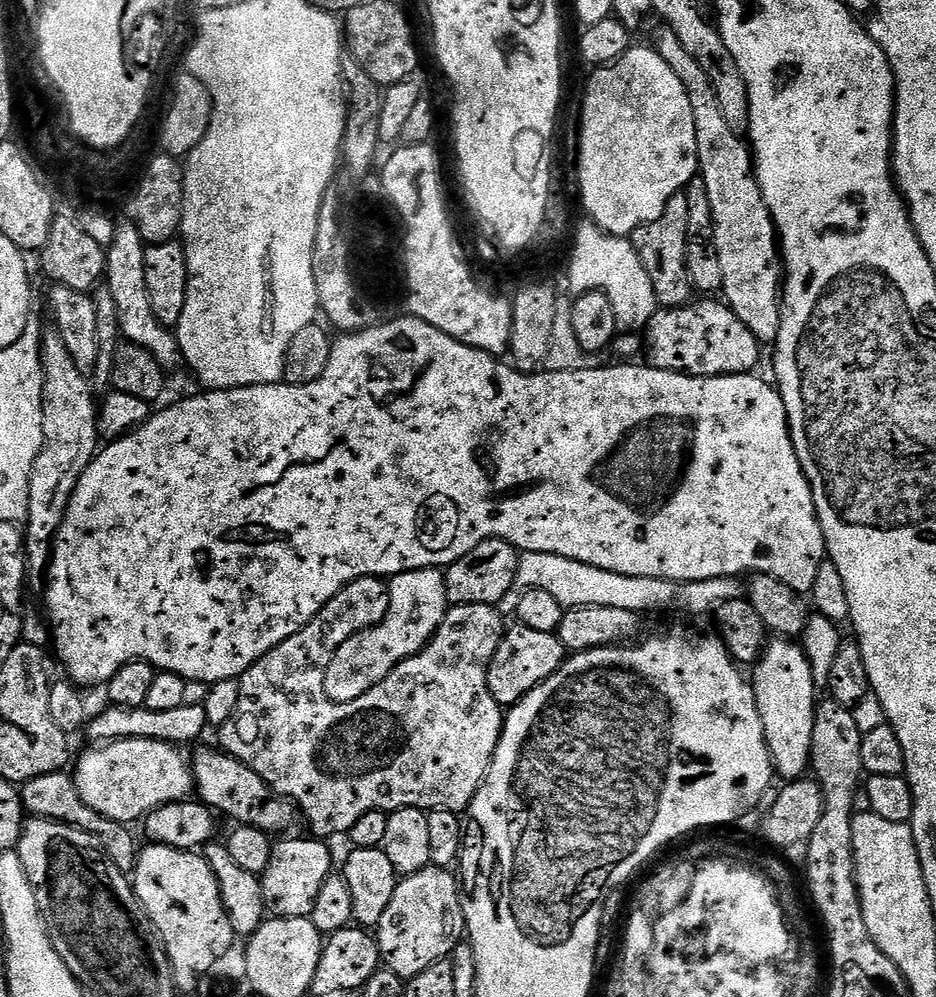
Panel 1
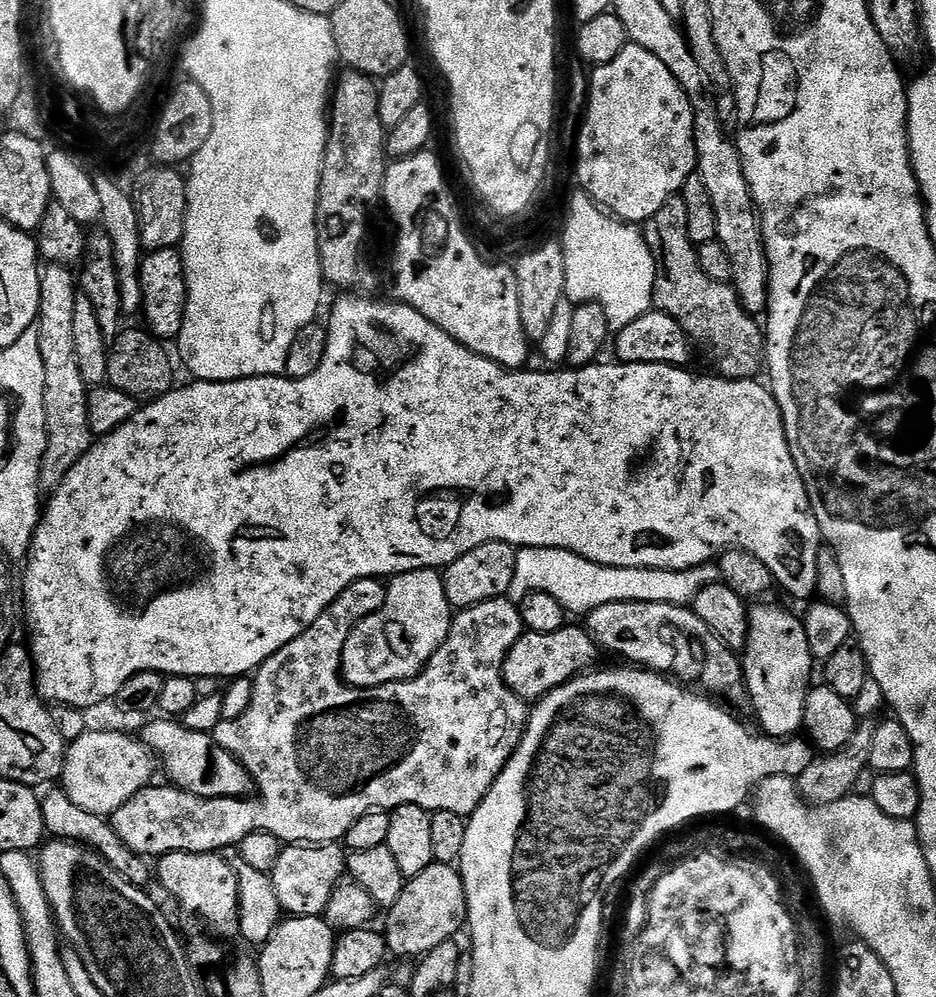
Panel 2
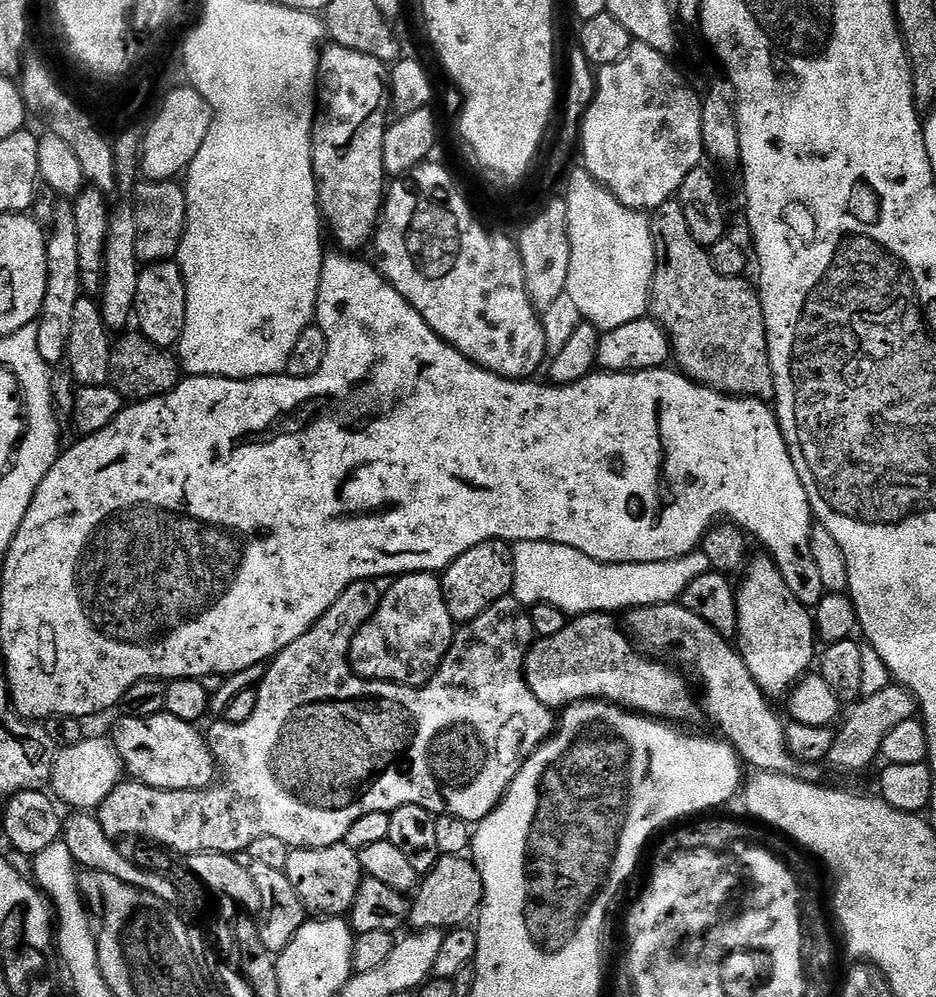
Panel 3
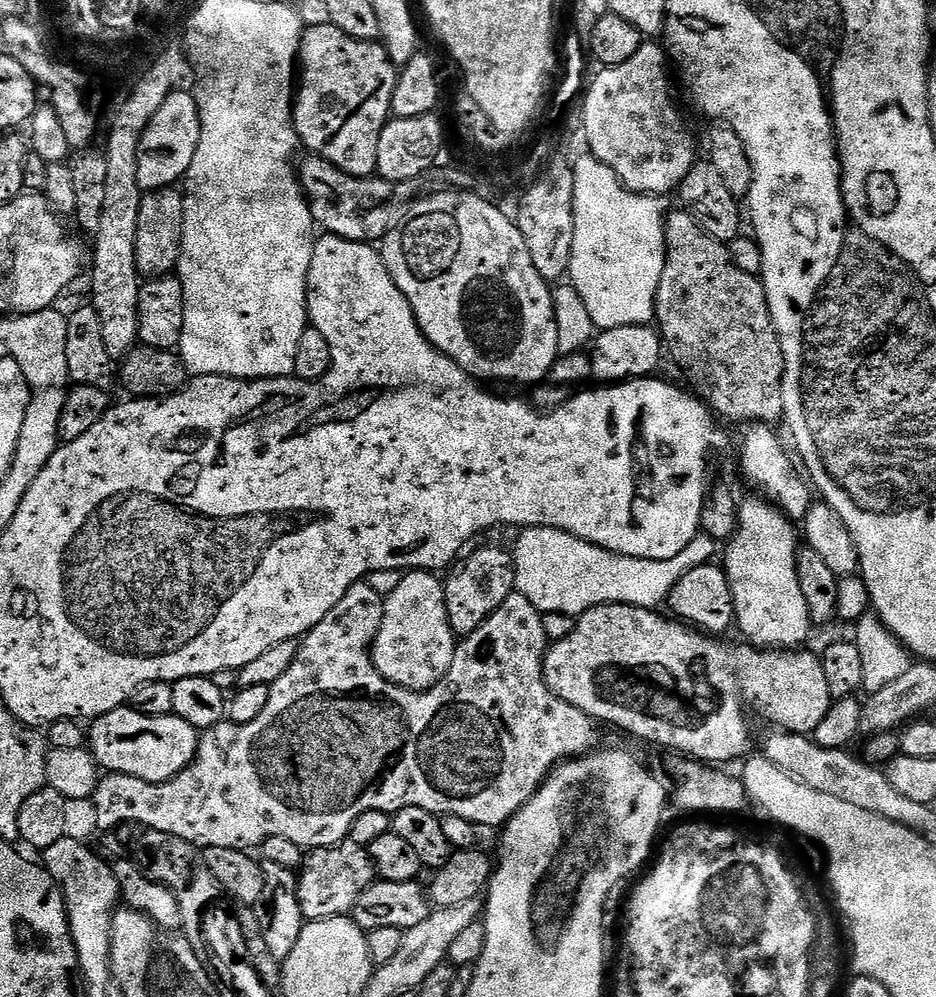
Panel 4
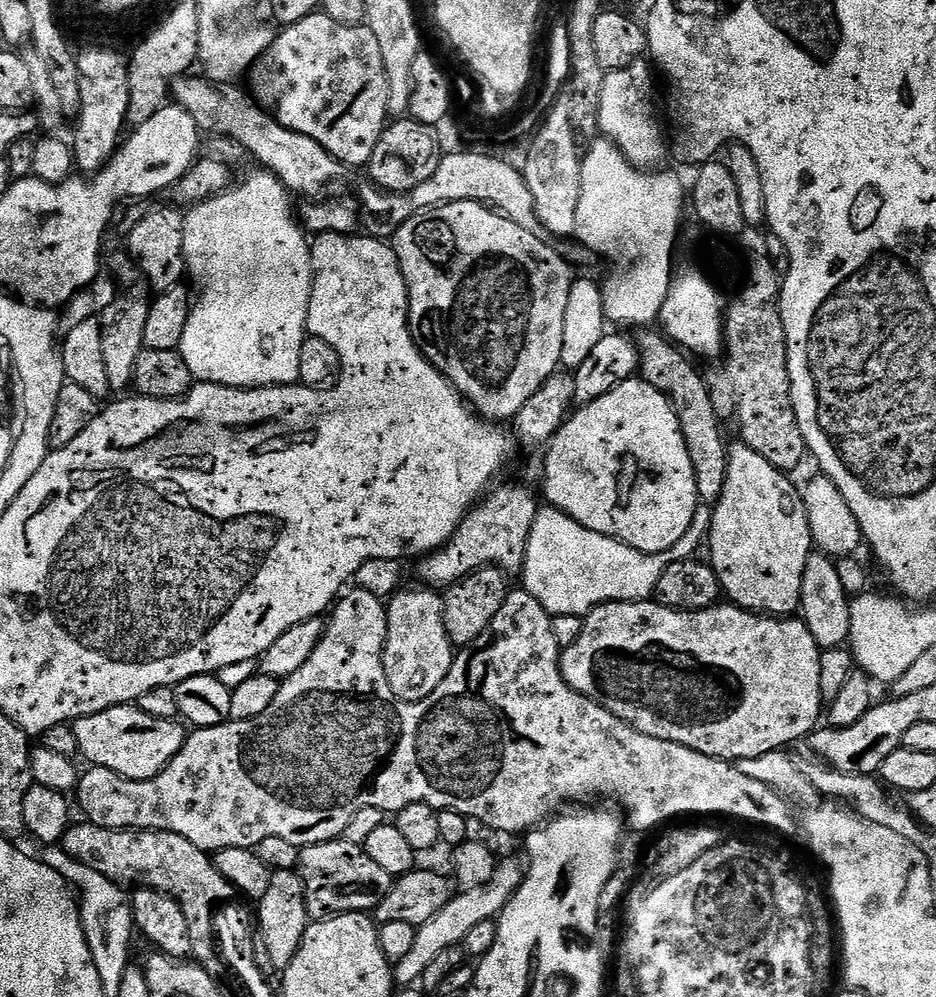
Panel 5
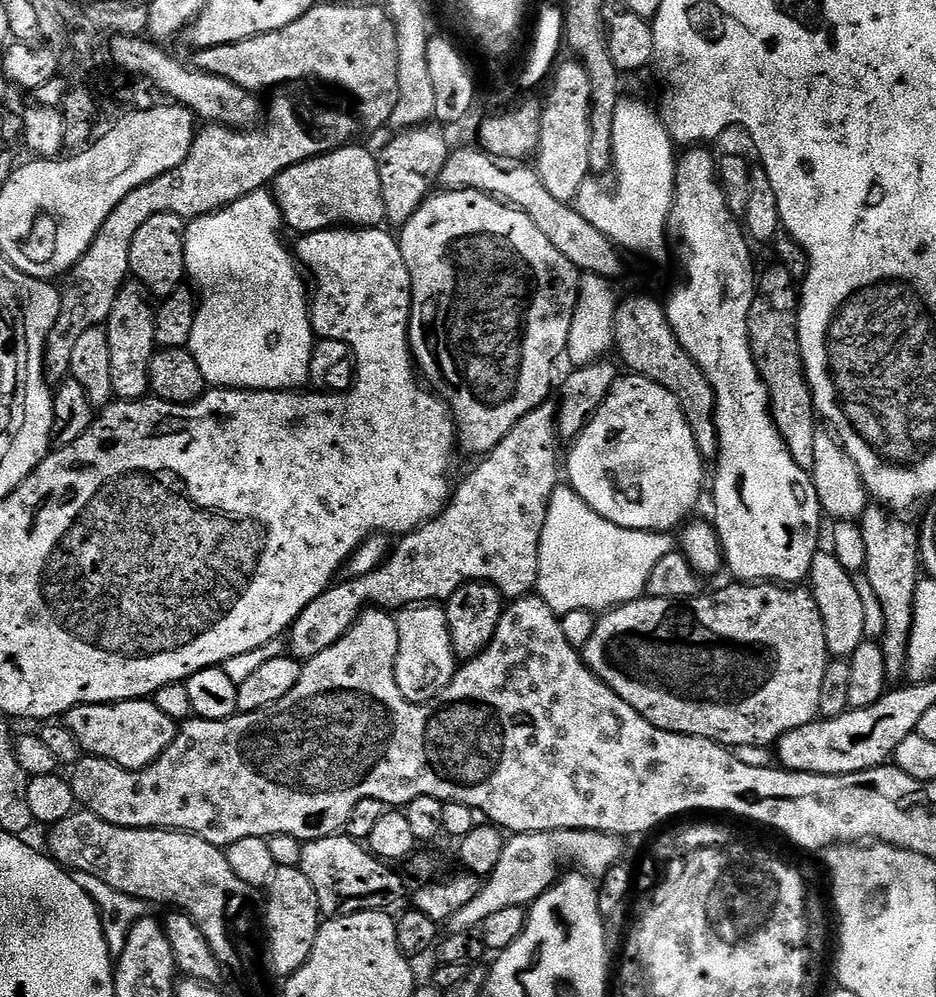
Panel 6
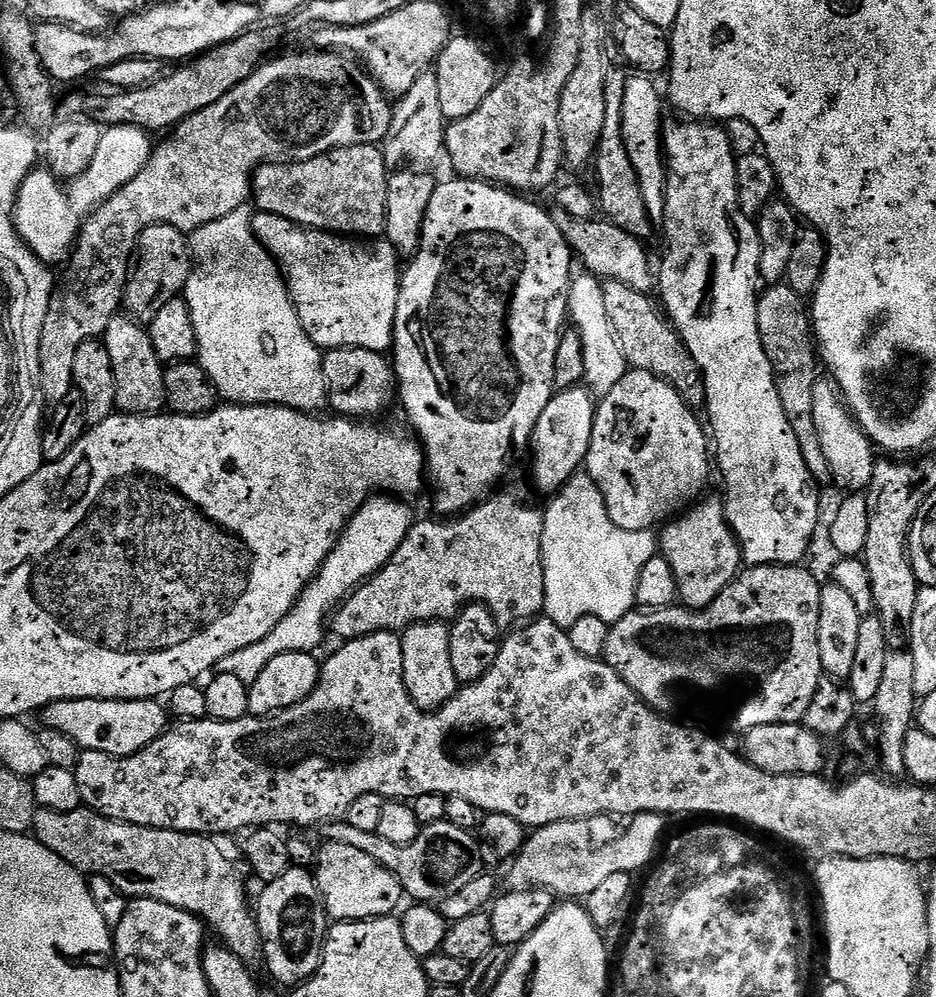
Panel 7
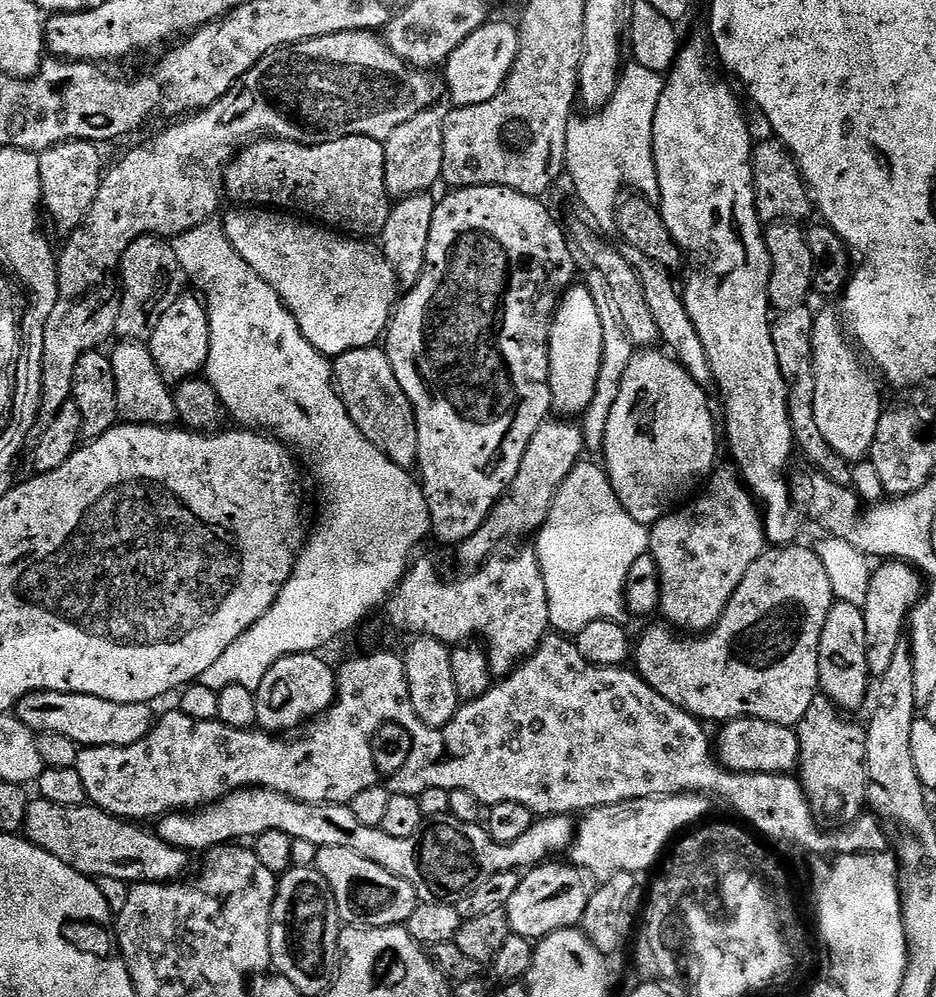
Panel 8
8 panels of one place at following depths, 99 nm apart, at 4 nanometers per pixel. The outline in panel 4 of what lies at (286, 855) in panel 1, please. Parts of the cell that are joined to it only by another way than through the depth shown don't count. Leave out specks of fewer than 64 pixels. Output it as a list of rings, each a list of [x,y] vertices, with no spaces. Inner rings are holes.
[[[345,842],[332,848],[318,848],[305,855],[298,872],[296,897],[300,900],[305,921],[347,916],[373,882],[374,869],[367,847]]]

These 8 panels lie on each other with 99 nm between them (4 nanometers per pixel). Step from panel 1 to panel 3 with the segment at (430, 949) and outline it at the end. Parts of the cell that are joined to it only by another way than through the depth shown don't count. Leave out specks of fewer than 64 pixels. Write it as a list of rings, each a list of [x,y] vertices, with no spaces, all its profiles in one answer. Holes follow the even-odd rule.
[[[441,855],[430,871],[421,879],[410,900],[410,924],[416,930],[439,928],[451,930],[469,923],[480,911],[484,900],[482,874],[467,855]]]

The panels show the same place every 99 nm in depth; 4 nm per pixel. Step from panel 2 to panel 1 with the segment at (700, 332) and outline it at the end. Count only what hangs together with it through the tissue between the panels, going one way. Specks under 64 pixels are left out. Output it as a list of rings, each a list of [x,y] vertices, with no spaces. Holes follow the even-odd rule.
[[[676,192],[674,198],[666,202],[662,218],[638,226],[632,231],[632,245],[638,258],[642,258],[642,266],[646,266],[646,274],[650,274],[650,282],[654,286],[656,302],[660,308],[682,308],[693,299],[692,280],[686,270],[686,254],[690,243],[689,226],[690,210],[686,210],[684,192]]]

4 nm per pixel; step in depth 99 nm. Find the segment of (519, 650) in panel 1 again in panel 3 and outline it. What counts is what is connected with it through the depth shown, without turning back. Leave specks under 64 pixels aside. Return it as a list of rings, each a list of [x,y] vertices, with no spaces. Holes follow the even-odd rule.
[[[585,612],[583,616],[569,619],[562,634],[550,634],[539,637],[528,649],[524,658],[524,677],[530,686],[534,698],[553,710],[565,707],[566,702],[577,700],[606,700],[609,704],[618,704],[629,712],[638,712],[646,716],[655,716],[657,720],[684,722],[692,720],[698,712],[698,700],[692,697],[688,684],[675,672],[675,667],[664,664],[651,664],[643,660],[632,649],[633,641],[623,627],[616,625],[617,617],[607,612]]]

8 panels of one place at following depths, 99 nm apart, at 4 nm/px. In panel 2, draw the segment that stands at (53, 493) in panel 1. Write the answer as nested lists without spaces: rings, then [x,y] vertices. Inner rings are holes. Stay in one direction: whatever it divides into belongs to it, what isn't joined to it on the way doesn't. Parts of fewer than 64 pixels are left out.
[[[48,264],[40,274],[40,305],[35,326],[38,330],[38,350],[42,350],[46,368],[46,454],[40,467],[40,482],[54,490],[70,474],[70,470],[92,448],[94,437],[88,417],[90,386],[78,370],[78,354],[74,354],[74,306],[78,295],[78,280],[72,268]]]

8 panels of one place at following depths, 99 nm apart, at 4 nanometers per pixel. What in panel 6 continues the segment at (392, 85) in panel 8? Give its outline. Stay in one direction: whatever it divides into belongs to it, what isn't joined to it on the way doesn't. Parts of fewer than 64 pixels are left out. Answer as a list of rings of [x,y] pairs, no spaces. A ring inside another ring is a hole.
[[[284,94],[273,95],[276,97],[268,108],[268,136],[264,132],[252,132],[253,130],[219,126],[201,127],[192,141],[190,152],[179,166],[138,186],[138,190],[126,194],[126,198],[122,198],[122,202],[114,206],[110,218],[102,222],[102,230],[94,234],[94,242],[90,242],[84,257],[72,267],[71,272],[67,273],[68,285],[63,286],[60,293],[61,310],[58,313],[58,320],[45,340],[44,379],[49,385],[59,386],[69,375],[71,351],[74,350],[79,336],[86,334],[86,330],[101,327],[107,321],[118,294],[125,287],[124,279],[129,279],[130,276],[130,246],[134,242],[134,234],[138,234],[138,229],[145,222],[150,222],[154,214],[172,214],[185,222],[191,222],[197,216],[210,216],[226,205],[250,195],[251,192],[259,192],[265,186],[271,185],[276,176],[290,166],[313,160],[316,156],[324,156],[339,148],[347,148],[353,143],[350,117],[343,116],[332,108],[323,108],[312,96],[280,95]]]

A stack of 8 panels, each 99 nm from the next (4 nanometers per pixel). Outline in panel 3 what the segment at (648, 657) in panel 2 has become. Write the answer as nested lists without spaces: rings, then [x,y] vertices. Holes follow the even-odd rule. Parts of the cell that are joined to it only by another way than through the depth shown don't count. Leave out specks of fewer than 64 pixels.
[[[683,603],[651,604],[645,608],[634,608],[627,613],[626,628],[637,641],[641,640],[652,652],[661,652],[669,661],[677,665],[685,664],[696,668],[704,683],[702,708],[720,727],[719,735],[724,737],[739,753],[741,761],[756,772],[777,772],[783,776],[795,776],[808,784],[820,784],[821,765],[816,762],[803,764],[798,757],[792,756],[788,749],[788,736],[778,713],[772,709],[773,701],[754,682],[746,662],[739,651],[730,645],[729,637],[718,634],[698,614],[684,607]]]

